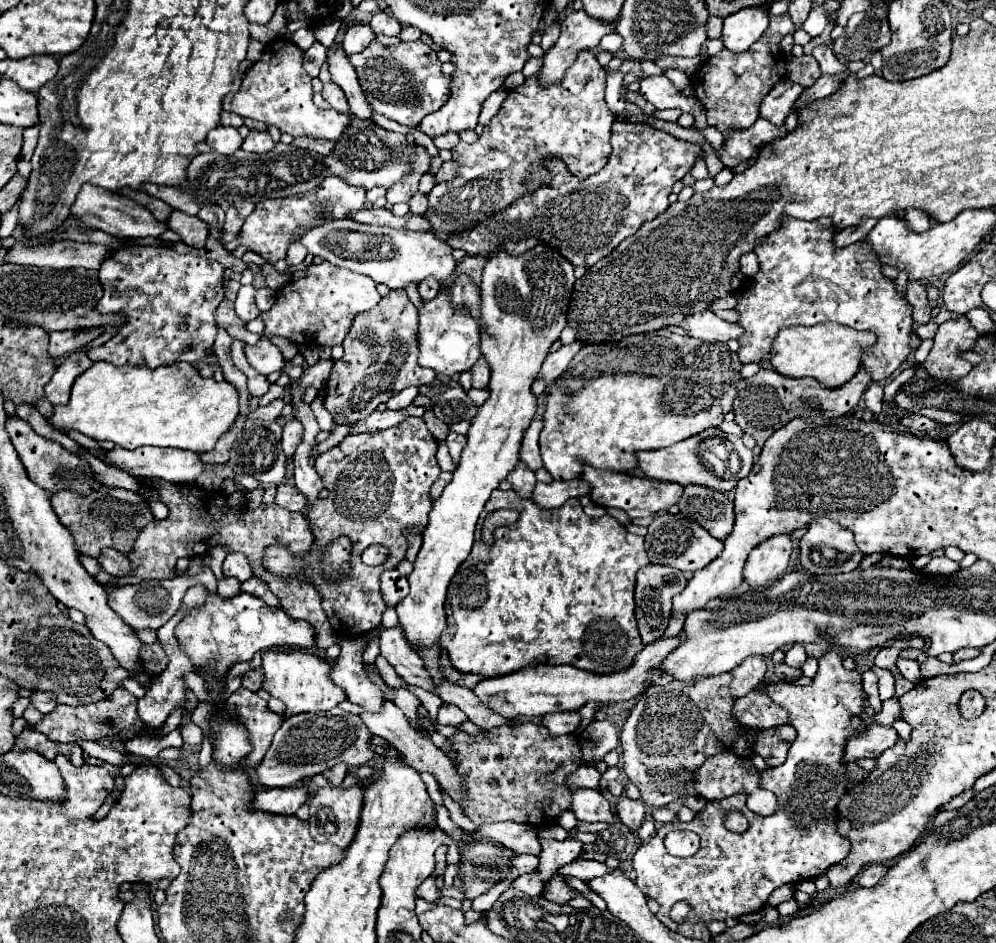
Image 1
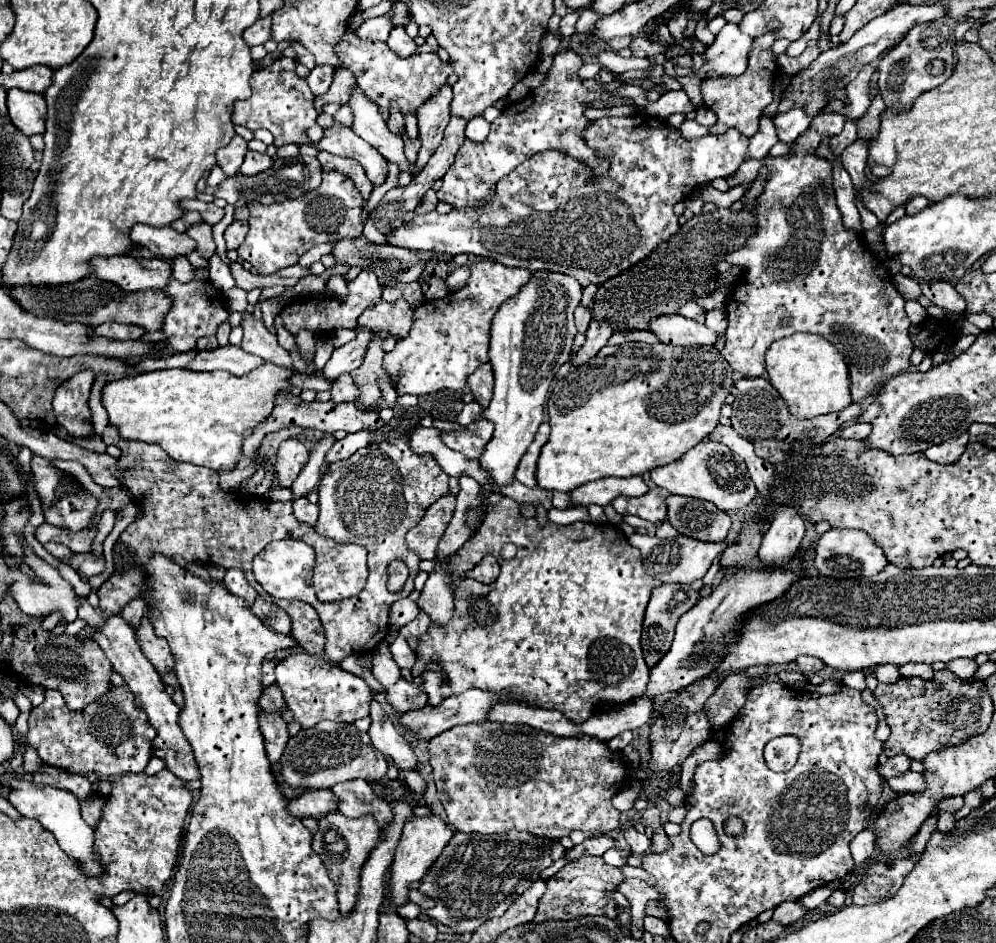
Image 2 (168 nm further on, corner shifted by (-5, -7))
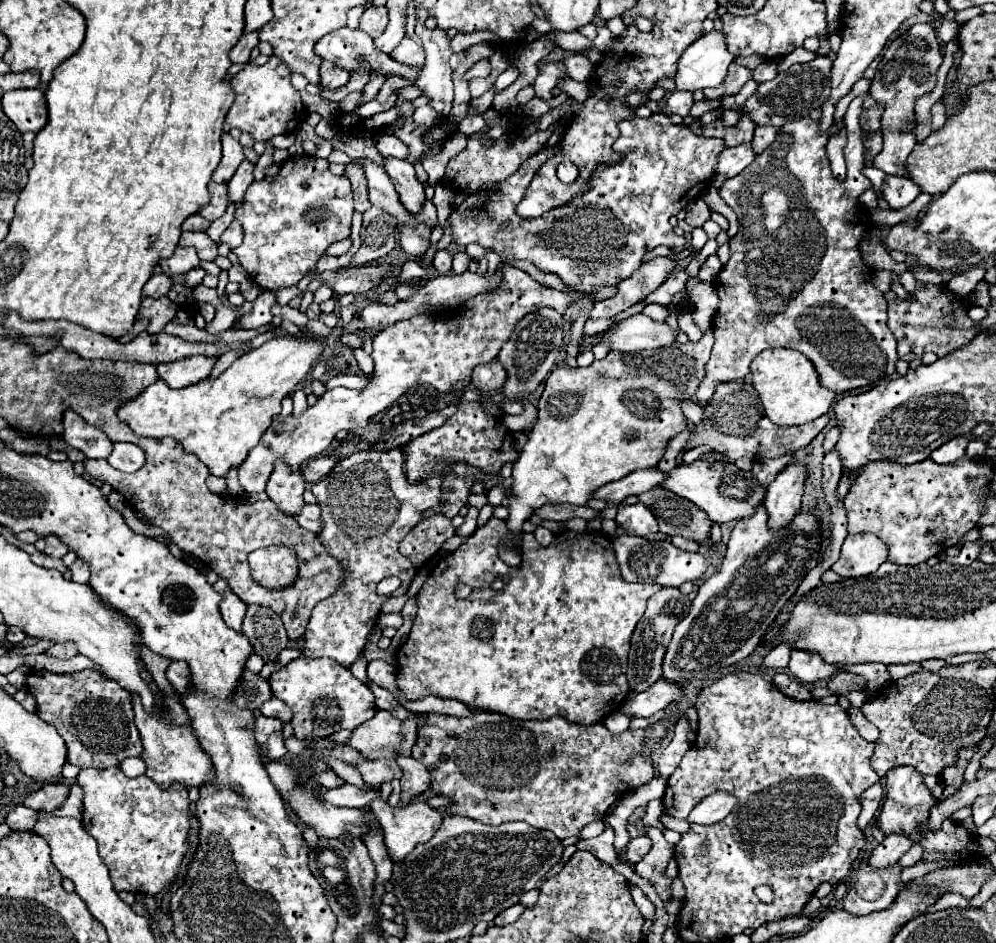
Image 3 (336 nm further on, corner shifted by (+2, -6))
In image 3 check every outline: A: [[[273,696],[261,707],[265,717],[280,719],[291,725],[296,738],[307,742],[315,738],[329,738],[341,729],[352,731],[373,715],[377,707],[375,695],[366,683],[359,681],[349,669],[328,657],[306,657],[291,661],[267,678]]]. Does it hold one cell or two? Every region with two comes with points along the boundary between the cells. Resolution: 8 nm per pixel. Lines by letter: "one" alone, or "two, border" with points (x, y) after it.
A: two, border (273, 696), (275, 695), (279, 698), (291, 711), (291, 721)

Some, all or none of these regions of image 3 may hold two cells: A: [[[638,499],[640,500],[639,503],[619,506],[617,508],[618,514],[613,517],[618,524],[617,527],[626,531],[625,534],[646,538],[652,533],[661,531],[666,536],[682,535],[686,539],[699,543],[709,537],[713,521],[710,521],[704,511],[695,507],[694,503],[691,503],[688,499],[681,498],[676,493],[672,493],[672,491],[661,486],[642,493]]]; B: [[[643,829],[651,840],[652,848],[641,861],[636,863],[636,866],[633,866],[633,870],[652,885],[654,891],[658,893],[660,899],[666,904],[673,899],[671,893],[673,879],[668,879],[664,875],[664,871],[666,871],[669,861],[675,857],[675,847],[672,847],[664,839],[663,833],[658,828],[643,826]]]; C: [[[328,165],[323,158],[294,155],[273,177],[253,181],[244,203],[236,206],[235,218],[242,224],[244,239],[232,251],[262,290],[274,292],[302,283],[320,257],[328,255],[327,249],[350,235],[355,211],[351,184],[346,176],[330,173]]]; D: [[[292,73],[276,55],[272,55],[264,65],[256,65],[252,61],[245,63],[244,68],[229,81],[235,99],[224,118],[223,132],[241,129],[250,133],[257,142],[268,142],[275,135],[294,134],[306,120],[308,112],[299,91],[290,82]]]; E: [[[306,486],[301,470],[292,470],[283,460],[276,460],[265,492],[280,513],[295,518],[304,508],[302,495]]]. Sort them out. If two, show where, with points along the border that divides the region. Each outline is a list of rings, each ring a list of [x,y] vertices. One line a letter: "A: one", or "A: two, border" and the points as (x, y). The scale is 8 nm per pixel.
A: two, border (639, 502), (649, 510), (656, 520), (659, 530)
B: one
C: one
D: one
E: one

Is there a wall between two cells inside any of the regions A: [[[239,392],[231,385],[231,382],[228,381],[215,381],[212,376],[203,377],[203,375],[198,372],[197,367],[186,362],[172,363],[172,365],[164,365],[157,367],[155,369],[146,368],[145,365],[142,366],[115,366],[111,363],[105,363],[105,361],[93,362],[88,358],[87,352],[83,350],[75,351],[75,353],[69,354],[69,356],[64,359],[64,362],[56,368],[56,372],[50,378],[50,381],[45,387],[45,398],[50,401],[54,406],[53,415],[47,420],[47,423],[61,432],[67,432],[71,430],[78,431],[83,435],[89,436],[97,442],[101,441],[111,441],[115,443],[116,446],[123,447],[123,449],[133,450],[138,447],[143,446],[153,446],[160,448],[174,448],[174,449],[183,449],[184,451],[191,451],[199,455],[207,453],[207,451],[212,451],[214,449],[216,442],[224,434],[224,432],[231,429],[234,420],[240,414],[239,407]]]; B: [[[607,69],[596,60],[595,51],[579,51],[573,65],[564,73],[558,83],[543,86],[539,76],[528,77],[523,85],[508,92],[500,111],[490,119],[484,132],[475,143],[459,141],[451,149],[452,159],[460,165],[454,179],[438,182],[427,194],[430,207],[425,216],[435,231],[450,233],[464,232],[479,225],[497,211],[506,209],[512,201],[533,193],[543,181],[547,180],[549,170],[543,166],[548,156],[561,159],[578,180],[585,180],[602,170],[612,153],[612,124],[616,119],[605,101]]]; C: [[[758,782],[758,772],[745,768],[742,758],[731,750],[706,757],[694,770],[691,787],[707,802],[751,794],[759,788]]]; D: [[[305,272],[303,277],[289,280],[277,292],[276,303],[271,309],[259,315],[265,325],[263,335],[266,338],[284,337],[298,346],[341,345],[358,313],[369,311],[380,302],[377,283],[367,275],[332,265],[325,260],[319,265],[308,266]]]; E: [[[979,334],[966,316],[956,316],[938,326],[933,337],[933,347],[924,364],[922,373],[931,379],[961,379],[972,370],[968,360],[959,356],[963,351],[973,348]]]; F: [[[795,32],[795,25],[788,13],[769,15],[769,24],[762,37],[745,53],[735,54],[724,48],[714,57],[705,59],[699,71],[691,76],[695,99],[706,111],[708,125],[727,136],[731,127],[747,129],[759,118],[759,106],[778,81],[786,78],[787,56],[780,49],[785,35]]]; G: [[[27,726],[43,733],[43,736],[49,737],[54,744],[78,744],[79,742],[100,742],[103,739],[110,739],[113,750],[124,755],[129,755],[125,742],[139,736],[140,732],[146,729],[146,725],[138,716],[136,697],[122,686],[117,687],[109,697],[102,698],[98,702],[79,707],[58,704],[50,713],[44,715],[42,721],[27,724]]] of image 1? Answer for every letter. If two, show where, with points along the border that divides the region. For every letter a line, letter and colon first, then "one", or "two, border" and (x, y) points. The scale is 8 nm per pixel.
A: two, border (93, 362), (73, 382), (68, 402), (54, 406)
B: one
C: one
D: one
E: one
F: one
G: one

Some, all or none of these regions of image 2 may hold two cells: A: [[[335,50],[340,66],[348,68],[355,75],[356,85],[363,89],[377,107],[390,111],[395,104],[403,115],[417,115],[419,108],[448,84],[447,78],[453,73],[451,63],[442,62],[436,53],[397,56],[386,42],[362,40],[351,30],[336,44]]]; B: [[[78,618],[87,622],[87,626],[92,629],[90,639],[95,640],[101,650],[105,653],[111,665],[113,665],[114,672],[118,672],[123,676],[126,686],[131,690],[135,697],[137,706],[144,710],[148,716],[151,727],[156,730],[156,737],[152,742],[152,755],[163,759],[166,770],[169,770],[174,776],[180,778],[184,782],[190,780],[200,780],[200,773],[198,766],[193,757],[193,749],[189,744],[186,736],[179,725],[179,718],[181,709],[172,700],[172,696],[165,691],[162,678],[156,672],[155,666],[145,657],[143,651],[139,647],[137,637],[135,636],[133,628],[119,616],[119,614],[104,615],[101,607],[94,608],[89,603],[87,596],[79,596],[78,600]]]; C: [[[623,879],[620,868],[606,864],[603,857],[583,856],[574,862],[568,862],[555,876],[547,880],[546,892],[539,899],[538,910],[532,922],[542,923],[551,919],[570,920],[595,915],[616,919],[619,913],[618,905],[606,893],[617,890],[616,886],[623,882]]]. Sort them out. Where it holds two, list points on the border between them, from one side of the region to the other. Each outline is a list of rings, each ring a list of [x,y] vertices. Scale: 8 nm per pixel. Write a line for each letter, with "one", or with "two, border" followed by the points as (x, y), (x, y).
A: one
B: one
C: one

